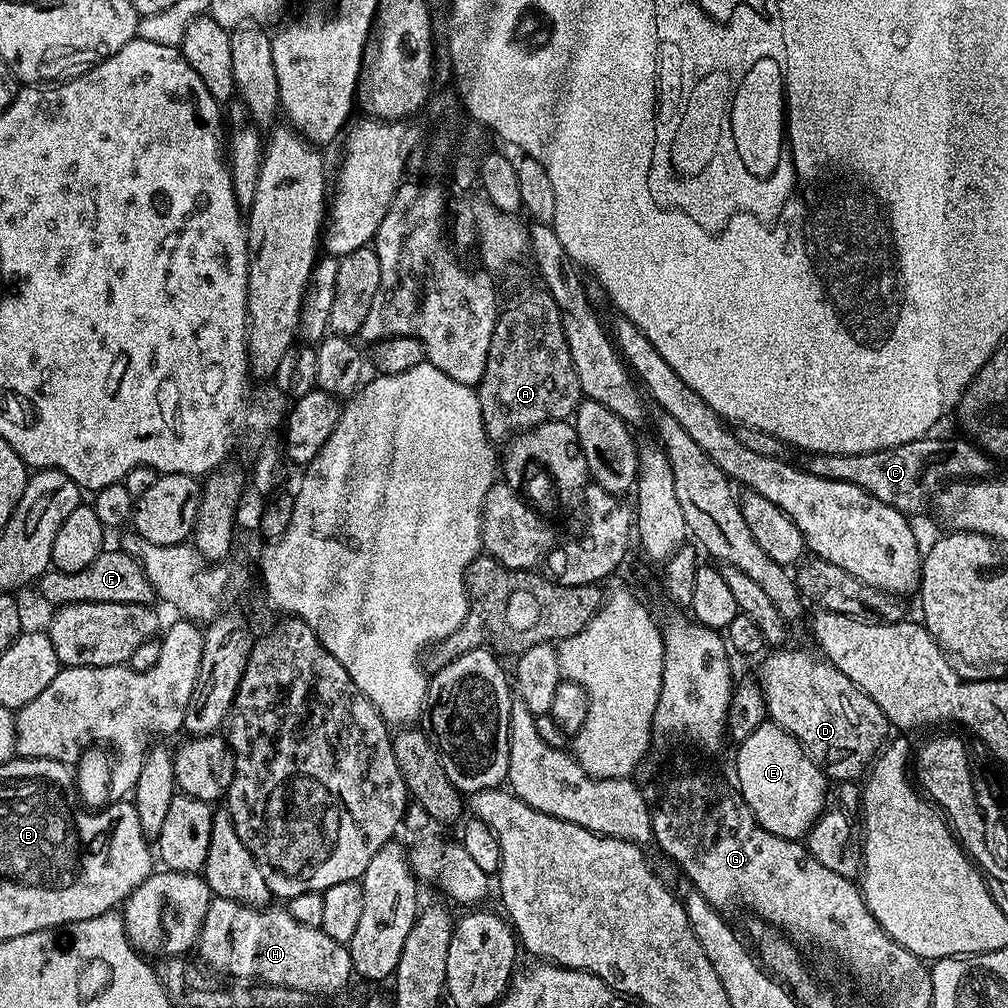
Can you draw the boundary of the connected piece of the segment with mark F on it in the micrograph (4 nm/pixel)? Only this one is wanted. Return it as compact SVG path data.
M119 550L100 552L90 566L82 566L77 572L49 570L38 581L44 600L51 606L77 604L78 602L126 602L127 604L151 605L154 600L152 583L136 558Z

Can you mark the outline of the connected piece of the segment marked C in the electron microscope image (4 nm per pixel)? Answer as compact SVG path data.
M925 438L906 442L886 450L874 450L866 454L822 454L807 453L803 458L804 471L814 474L814 478L826 478L838 482L850 482L866 490L878 502L894 506L905 514L920 512L929 507L934 493L941 486L957 480L979 480L993 475L993 457L971 439L932 440Z

